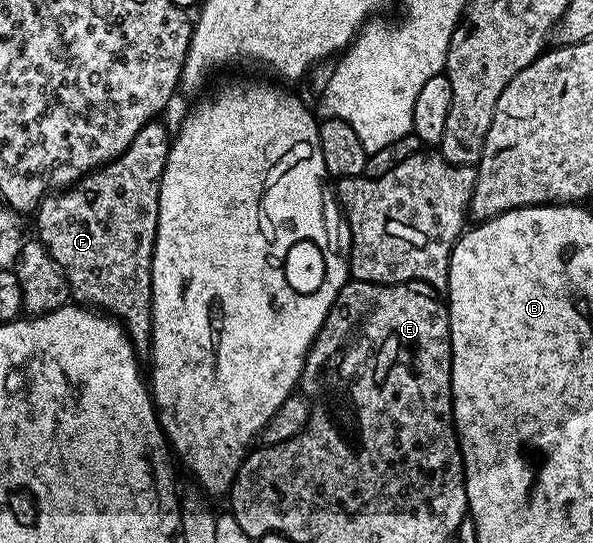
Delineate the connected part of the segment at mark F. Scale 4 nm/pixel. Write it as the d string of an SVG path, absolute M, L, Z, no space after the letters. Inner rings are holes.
M156 119L141 127L127 150L120 157L114 157L108 165L93 170L62 191L44 196L37 210L39 218L35 221L39 228L37 240L49 251L49 255L53 255L57 267L61 267L71 288L71 297L80 306L114 317L127 330L131 346L139 355L147 355L151 351L151 256L155 250L159 218L161 175L165 171L173 140L172 134L167 134L161 122Z

